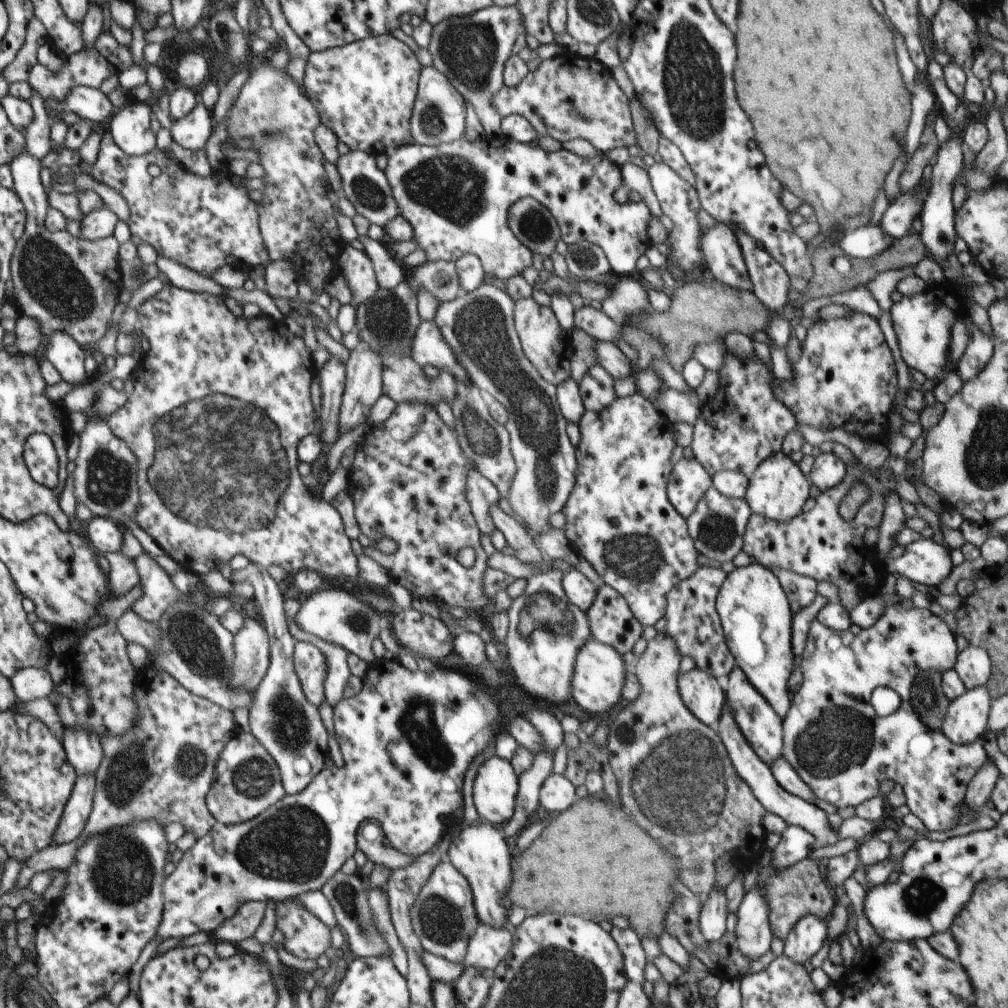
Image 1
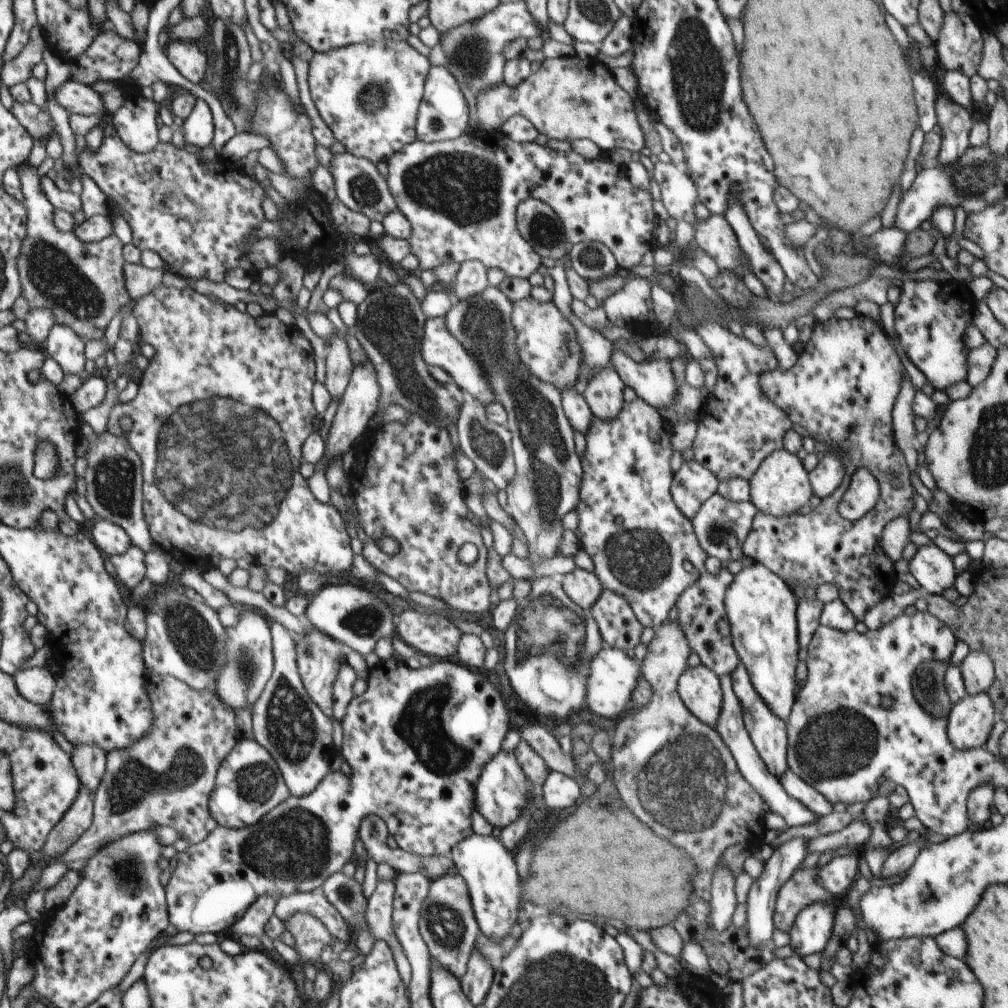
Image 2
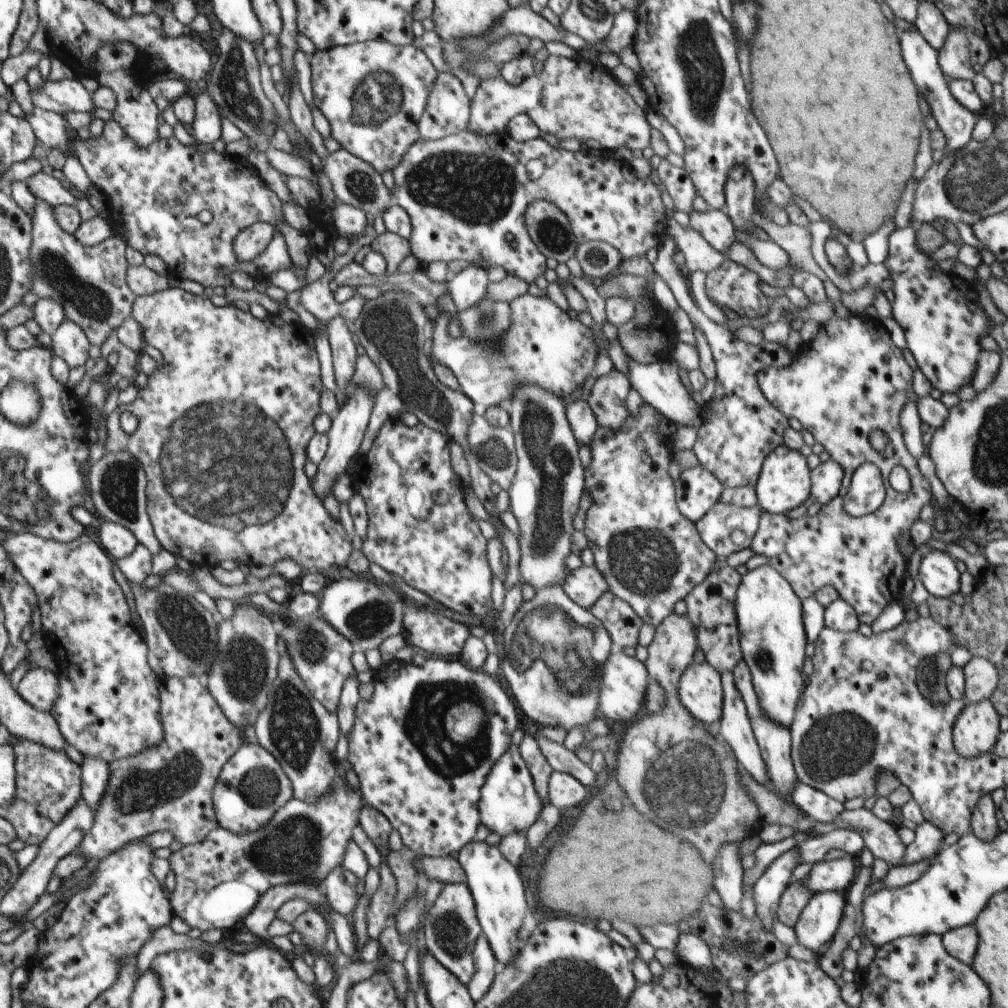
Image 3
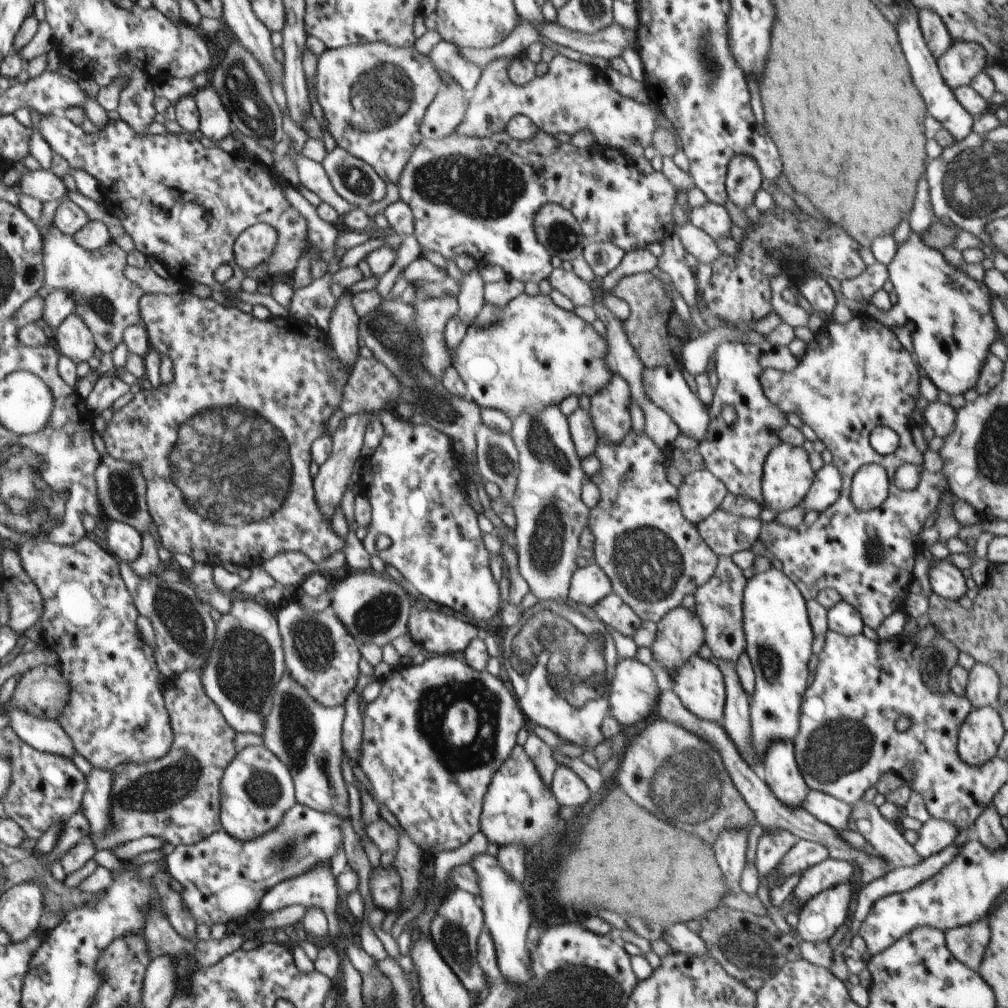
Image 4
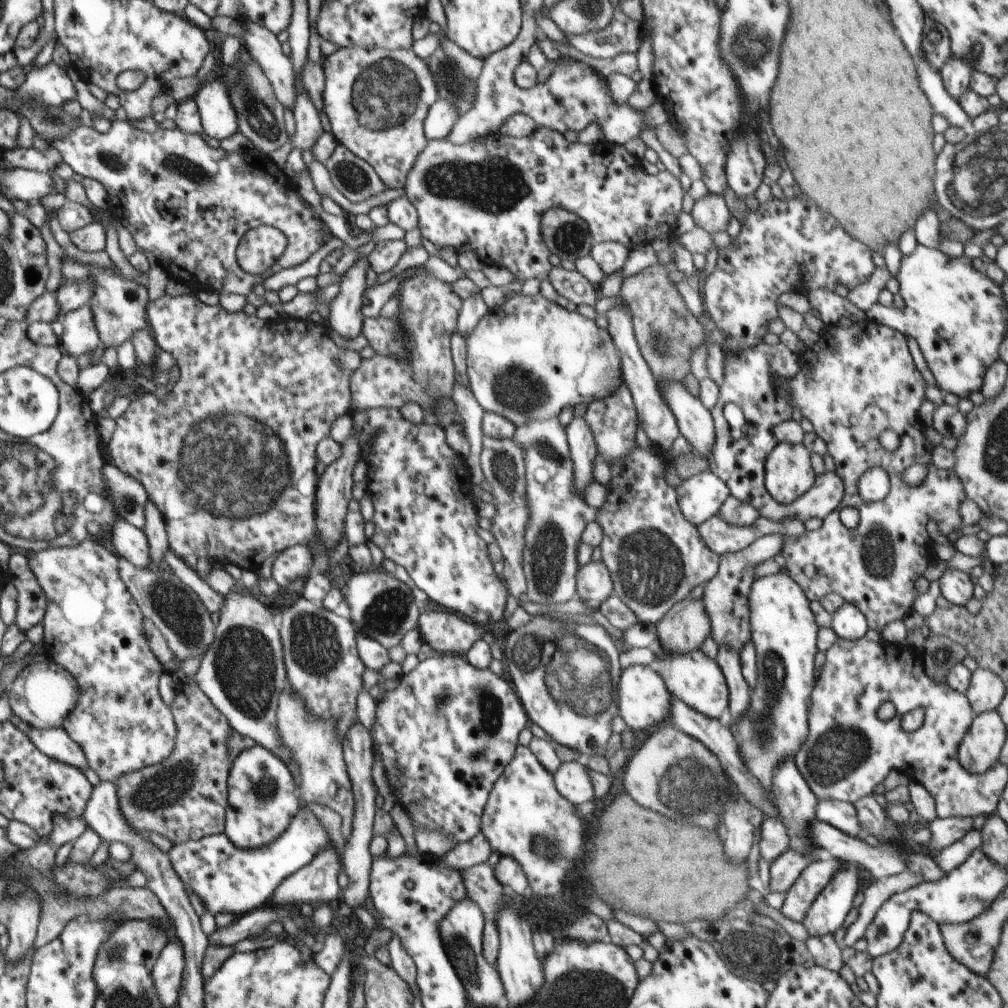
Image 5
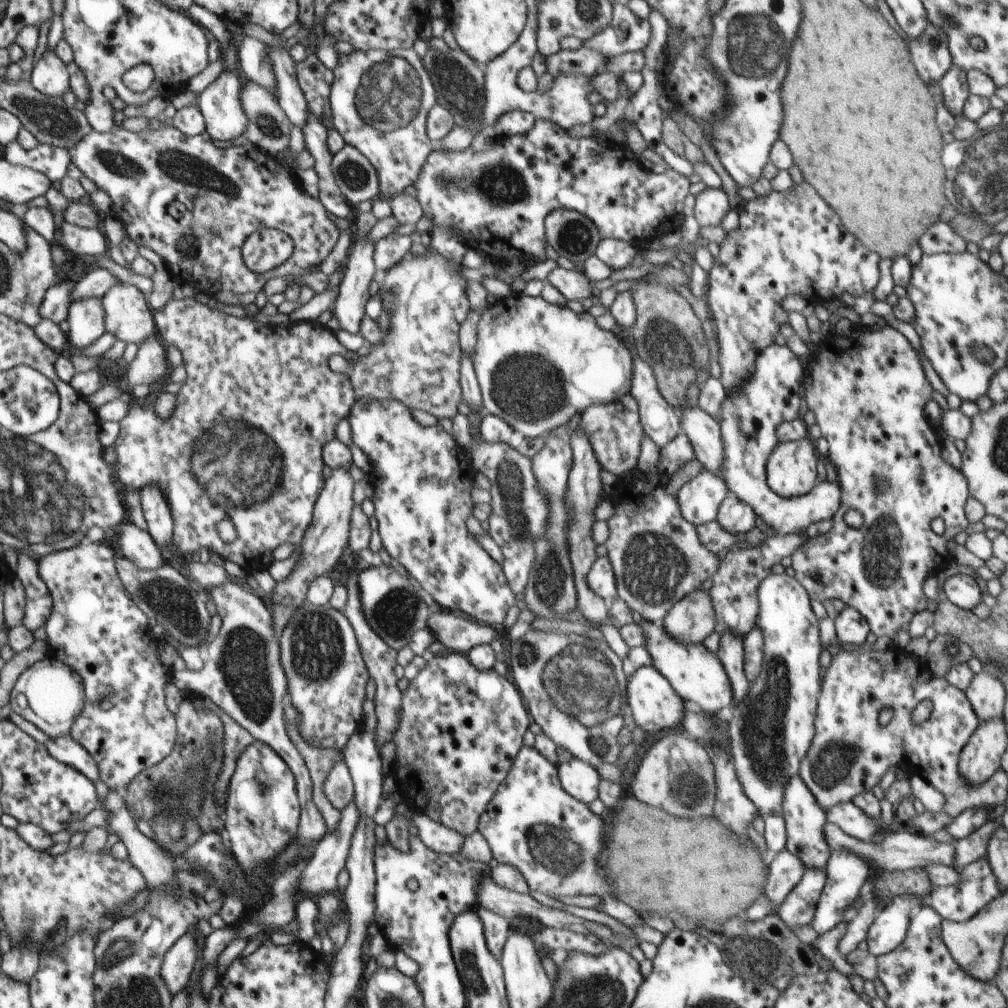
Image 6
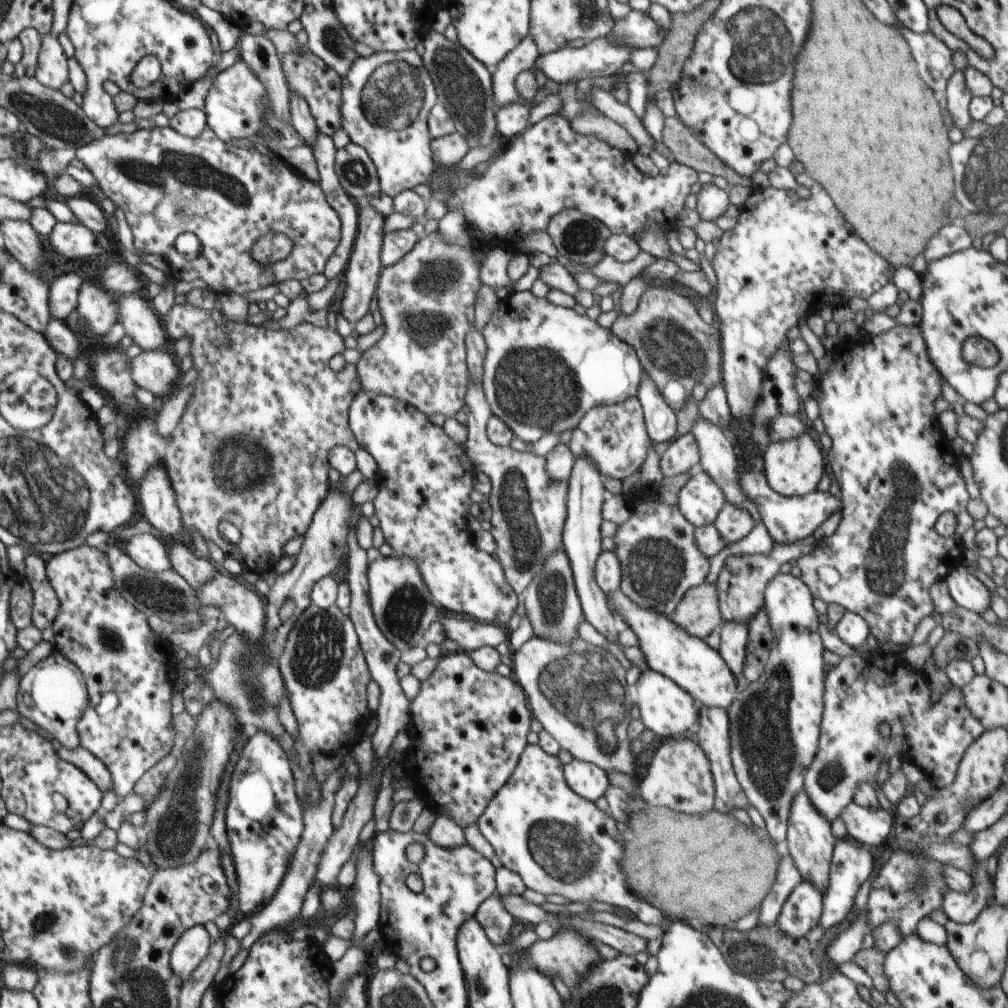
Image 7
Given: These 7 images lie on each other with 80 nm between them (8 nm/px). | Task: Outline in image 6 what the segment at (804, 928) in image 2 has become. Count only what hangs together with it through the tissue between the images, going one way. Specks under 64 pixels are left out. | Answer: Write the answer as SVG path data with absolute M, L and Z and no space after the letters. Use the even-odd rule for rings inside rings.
M840 850L840 852L833 852L827 863L826 882L822 895L818 898L818 904L814 908L814 918L810 925L818 935L825 934L833 930L842 923L842 920L850 914L855 901L857 900L862 885L866 882L868 874L870 874L870 867L865 860L860 860L860 856Z

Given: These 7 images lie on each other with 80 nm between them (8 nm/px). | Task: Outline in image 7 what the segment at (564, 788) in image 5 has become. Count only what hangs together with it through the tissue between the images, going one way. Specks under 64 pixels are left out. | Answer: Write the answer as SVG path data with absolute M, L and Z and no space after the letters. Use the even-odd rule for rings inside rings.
M573 758L572 762L564 765L563 771L567 785L591 801L604 796L610 786L607 772L592 763Z

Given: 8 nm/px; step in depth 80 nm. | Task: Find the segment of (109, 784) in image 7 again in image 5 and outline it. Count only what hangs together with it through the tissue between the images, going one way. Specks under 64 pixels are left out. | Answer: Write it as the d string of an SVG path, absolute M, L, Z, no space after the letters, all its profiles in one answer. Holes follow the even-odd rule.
M29 726L26 736L40 752L46 753L48 757L63 761L75 768L86 770L89 767L80 746L66 734L62 727L36 728L36 726Z

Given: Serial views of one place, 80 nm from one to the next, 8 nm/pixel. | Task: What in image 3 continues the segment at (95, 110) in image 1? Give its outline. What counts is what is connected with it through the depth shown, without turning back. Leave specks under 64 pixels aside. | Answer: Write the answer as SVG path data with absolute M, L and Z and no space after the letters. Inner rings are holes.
M79 76L75 79L60 80L60 82L54 82L54 80L44 79L44 86L40 90L31 90L32 103L38 108L43 110L53 111L60 115L64 115L67 112L92 112L94 107L93 93L88 92L84 86L79 82Z

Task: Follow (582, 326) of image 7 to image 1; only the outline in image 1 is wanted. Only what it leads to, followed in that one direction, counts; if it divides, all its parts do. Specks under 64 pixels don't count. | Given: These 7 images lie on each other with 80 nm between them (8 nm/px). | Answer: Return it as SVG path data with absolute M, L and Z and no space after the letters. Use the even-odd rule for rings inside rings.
M533 298L515 302L514 321L524 355L544 381L558 387L571 378L570 359L574 355L571 332L562 330L550 306L539 306ZM434 319L420 322L412 341L410 355L420 367L430 365L438 369L444 368L452 372L457 382L470 382L468 372L464 372L452 348L444 342L444 336L436 328Z

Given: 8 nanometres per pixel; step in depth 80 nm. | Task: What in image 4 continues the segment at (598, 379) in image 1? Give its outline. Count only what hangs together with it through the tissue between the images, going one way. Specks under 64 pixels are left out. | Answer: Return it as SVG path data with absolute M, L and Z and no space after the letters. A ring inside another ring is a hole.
M615 371L602 390L591 397L589 414L596 434L610 444L618 444L632 429L630 416L632 396L626 380Z

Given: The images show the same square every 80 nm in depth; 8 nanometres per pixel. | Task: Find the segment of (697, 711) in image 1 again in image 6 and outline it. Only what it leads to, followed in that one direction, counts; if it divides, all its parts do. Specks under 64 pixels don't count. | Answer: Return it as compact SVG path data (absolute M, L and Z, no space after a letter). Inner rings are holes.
M635 618L640 624L642 632L646 634L646 650L650 652L652 666L670 682L674 692L684 702L694 702L702 708L706 715L715 715L719 710L730 706L734 698L728 674L720 663L716 653L707 650L703 644L682 644L676 642L664 628L662 623L648 622L642 618Z

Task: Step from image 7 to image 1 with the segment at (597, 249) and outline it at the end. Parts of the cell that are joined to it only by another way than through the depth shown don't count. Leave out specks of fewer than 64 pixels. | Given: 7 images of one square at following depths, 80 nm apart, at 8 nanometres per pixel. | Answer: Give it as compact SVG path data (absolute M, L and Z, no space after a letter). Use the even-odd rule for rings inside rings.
M531 197L520 198L508 208L508 228L534 254L549 257L560 237L553 215Z

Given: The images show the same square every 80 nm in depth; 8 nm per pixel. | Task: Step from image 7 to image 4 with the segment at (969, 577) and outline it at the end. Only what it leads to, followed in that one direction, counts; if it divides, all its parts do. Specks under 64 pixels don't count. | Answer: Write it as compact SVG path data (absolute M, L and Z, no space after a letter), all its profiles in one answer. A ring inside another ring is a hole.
M948 557L942 560L934 559L930 563L928 578L932 593L950 601L960 600L969 590L962 572L950 562Z

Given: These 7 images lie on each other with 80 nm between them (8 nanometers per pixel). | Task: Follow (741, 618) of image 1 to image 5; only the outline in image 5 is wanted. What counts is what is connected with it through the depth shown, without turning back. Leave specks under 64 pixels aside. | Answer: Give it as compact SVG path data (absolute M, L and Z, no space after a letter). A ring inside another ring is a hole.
M784 572L752 582L748 610L758 677L746 714L731 729L748 773L766 790L768 801L774 803L772 768L776 768L784 756L794 759L808 736L808 706L817 680L814 659L819 652L816 647L819 627L803 589Z

